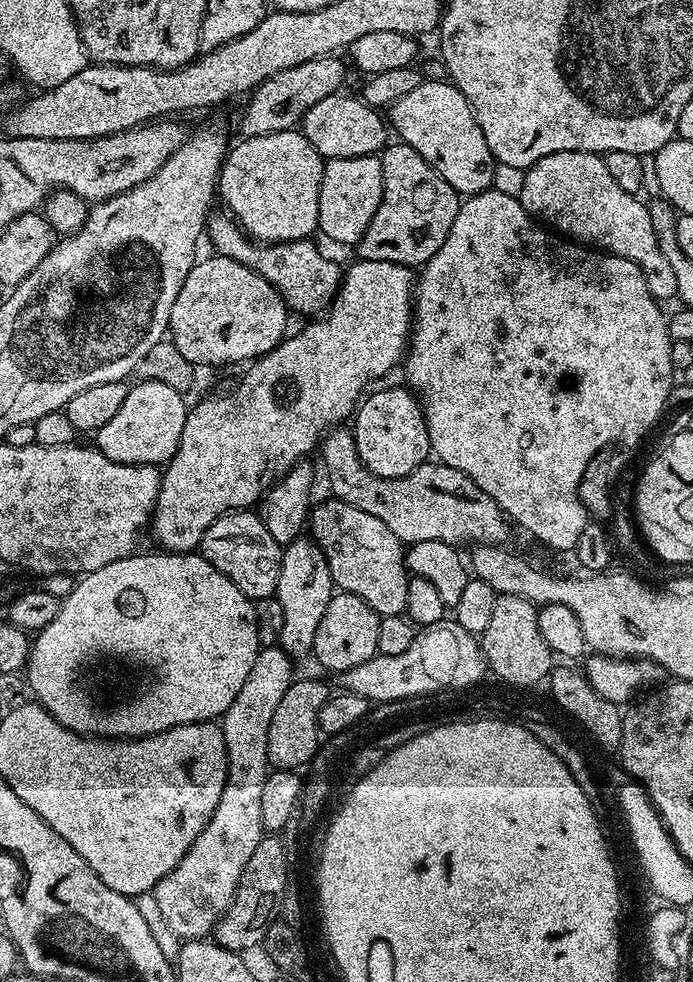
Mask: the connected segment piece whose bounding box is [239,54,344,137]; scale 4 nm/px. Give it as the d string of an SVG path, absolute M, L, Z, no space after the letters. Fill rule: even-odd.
M333 54L302 62L302 66L290 66L262 83L257 84L247 97L248 105L240 116L241 137L261 136L275 132L293 131L303 121L306 110L322 98L337 95L341 91L340 83L344 80L344 64L339 55Z

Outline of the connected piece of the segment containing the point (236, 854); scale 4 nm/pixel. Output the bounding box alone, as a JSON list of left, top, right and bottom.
[154,646,294,941]

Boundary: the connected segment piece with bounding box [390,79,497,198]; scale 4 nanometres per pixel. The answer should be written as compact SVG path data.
M425 79L410 94L398 98L390 105L390 128L397 132L399 139L408 144L461 197L473 196L475 192L487 192L492 187L497 161L490 146L486 146L486 134L474 118L470 102L459 92L456 85L448 80Z

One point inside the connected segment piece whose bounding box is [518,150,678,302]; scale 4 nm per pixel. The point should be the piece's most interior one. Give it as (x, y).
(572, 191)

